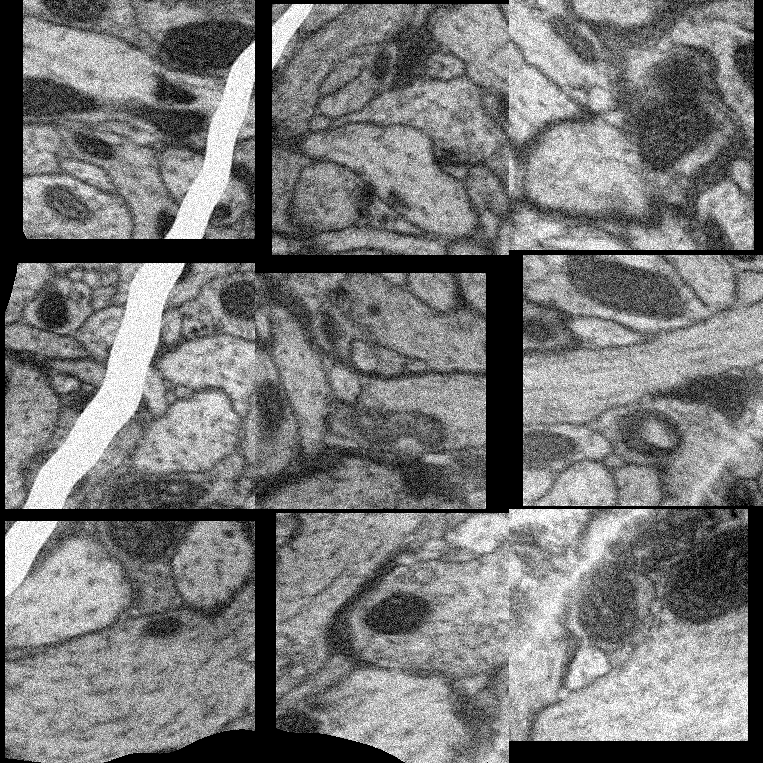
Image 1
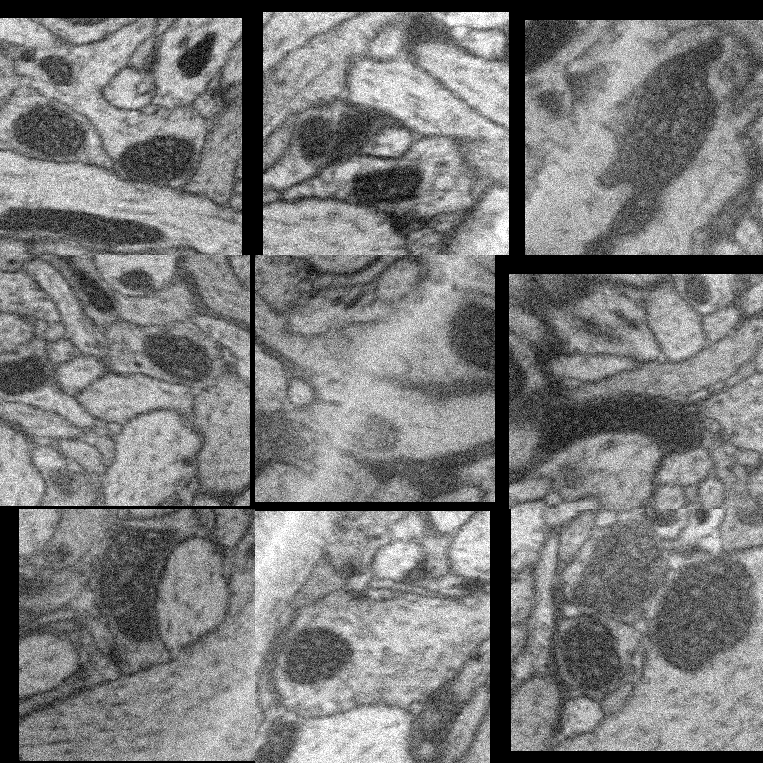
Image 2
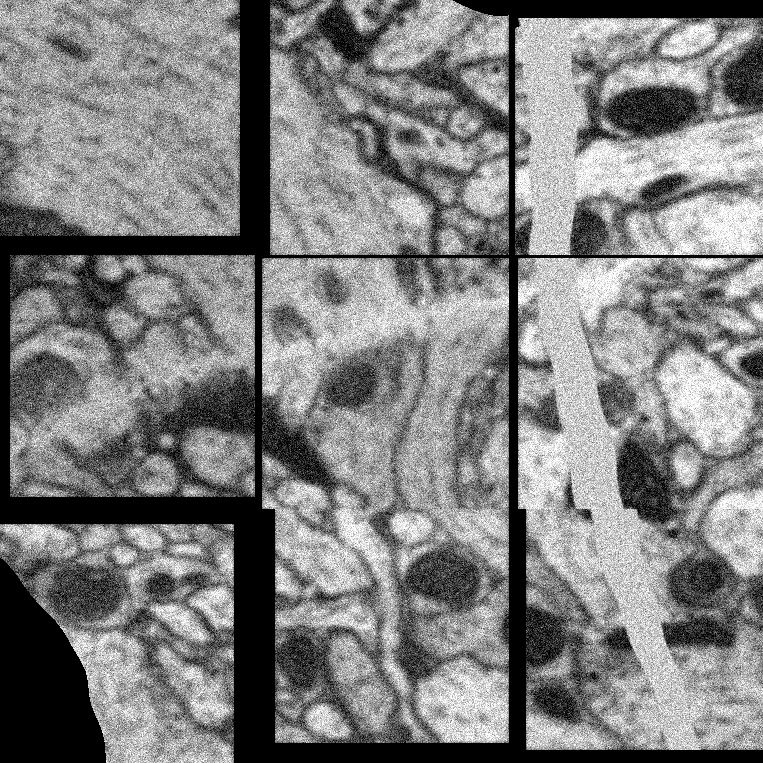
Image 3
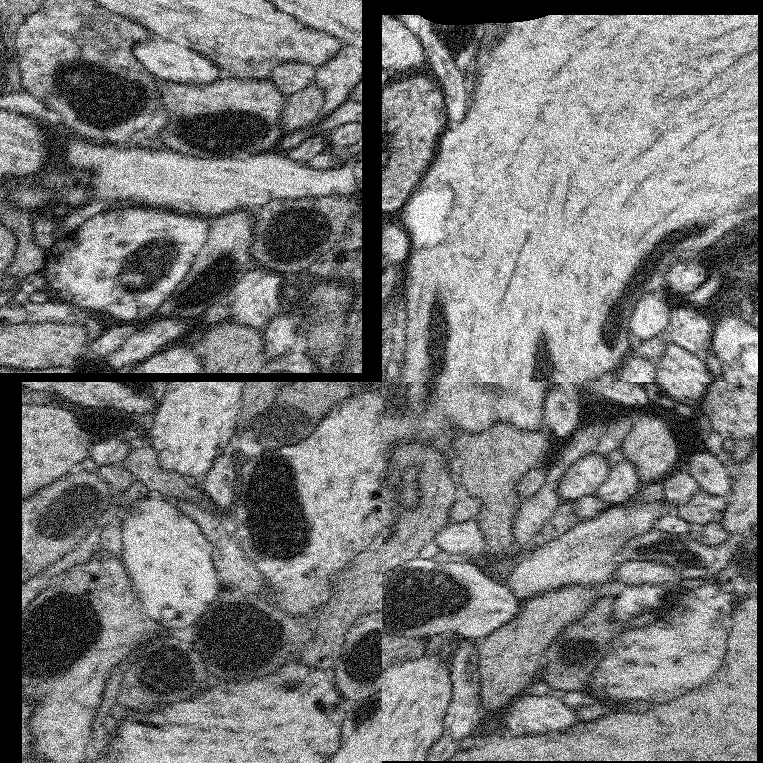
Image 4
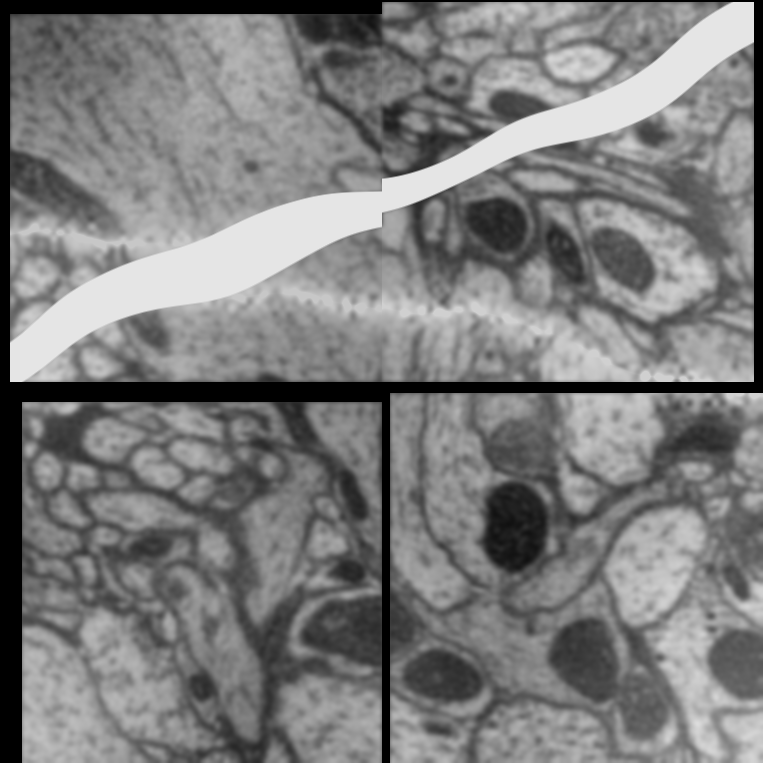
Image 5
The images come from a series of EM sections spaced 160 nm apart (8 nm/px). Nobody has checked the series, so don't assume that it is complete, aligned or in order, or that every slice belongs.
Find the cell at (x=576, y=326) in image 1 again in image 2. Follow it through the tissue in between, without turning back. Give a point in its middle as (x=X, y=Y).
(x=590, y=368)

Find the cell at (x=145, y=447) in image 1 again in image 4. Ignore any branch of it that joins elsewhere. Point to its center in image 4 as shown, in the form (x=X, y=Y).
(x=193, y=424)

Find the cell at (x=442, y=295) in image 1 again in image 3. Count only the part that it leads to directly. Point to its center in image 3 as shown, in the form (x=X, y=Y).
(x=449, y=244)

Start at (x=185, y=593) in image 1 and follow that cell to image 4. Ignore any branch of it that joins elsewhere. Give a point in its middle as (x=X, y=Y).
(x=166, y=552)

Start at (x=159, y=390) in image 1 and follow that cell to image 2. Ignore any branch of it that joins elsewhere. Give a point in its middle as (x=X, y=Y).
(x=27, y=376)

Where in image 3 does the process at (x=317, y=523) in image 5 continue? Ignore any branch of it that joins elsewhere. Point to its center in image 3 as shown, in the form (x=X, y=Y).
(x=412, y=527)

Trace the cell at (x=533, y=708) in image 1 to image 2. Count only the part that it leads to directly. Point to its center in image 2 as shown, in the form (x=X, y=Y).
(x=534, y=713)

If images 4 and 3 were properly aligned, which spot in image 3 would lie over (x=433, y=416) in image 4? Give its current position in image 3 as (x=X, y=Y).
(x=419, y=416)

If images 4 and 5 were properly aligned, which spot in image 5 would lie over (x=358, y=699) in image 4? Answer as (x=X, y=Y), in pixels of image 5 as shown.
(x=458, y=722)

